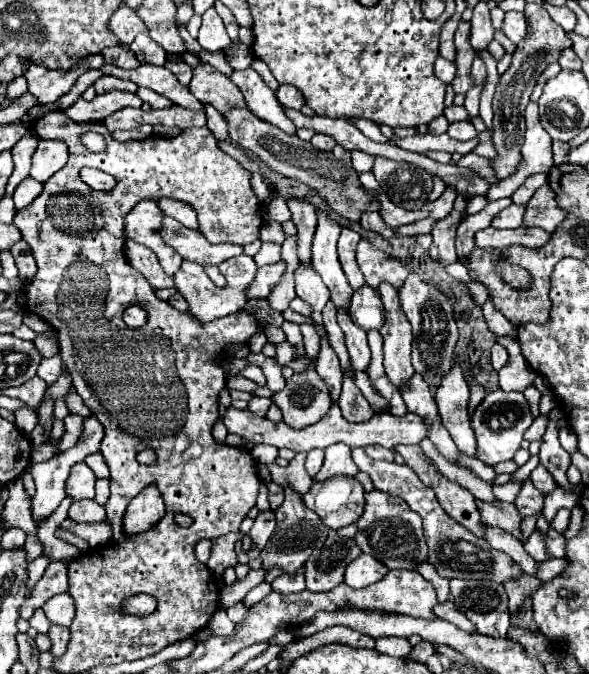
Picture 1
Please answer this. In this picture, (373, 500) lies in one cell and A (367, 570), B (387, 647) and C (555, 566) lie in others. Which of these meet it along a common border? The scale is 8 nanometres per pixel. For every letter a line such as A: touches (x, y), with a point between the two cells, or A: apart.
A: touches (377, 559)
B: apart
C: apart

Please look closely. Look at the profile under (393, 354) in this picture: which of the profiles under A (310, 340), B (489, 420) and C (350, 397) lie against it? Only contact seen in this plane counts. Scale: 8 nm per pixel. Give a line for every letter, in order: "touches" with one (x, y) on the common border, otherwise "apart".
A: apart
B: apart
C: apart

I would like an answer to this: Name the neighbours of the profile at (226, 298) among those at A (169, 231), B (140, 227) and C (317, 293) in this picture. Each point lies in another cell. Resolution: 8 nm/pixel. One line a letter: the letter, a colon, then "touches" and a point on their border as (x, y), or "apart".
A: touches (194, 261)
B: touches (178, 268)
C: apart

